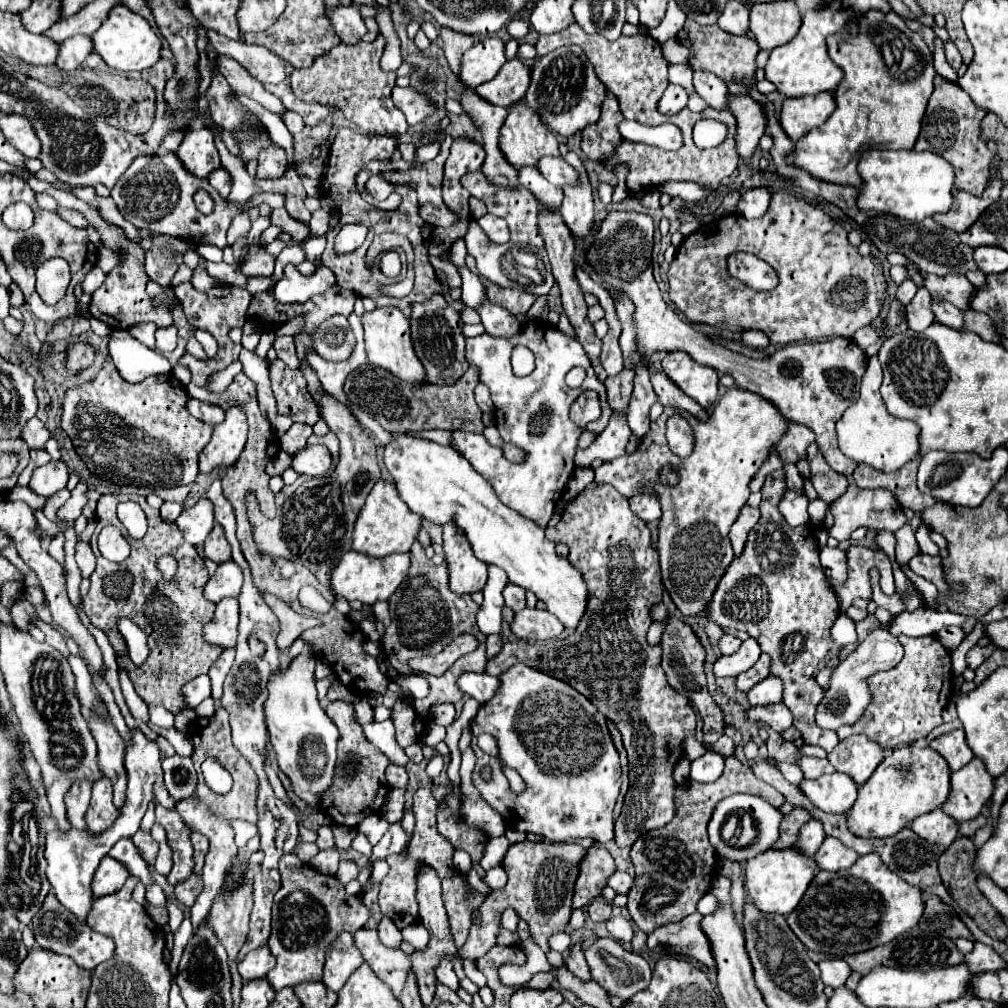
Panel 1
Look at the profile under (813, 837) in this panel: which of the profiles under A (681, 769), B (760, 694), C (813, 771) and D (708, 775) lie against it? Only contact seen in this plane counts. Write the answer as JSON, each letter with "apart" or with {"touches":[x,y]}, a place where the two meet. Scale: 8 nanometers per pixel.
{"A":"apart","B":"apart","C":"apart","D":"apart"}

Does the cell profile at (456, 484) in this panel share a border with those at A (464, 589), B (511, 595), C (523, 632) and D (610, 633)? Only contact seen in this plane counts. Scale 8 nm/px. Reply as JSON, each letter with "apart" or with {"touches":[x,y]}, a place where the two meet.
{"A":{"touches":[468,542]},"B":{"touches":[518,585]},"C":{"touches":[556,617]},"D":{"touches":[585,589]}}

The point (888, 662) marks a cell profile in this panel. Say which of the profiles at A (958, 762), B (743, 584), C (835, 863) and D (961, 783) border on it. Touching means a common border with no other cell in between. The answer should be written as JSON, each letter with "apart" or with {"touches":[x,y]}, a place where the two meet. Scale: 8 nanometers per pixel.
{"A":"apart","B":{"touches":[814,717]},"C":"apart","D":"apart"}

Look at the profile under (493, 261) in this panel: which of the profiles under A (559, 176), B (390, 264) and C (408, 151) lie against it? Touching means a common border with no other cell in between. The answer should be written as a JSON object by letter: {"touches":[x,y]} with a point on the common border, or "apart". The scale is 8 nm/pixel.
{"A":"apart","B":"apart","C":"apart"}

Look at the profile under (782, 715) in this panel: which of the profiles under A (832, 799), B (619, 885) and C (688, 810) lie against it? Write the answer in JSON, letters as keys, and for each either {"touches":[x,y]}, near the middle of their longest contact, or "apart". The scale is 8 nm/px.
{"A":"apart","B":"apart","C":"apart"}

